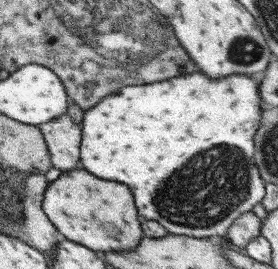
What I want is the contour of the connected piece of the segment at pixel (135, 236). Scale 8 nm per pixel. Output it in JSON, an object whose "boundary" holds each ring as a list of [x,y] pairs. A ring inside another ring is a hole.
{"boundary":[[[83,169],[61,173],[49,183],[41,209],[65,239],[93,251],[131,251],[143,236],[129,189],[115,181],[101,181]]]}

